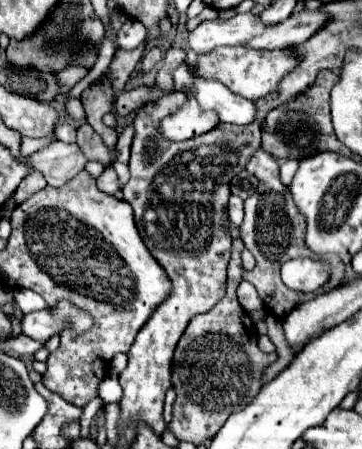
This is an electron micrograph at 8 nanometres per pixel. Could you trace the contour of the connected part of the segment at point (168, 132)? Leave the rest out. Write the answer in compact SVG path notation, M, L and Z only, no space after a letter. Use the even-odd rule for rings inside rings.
M186 95L186 103L158 123L158 131L168 141L184 141L212 131L218 123L220 117L216 117L214 111L204 111L192 95Z

